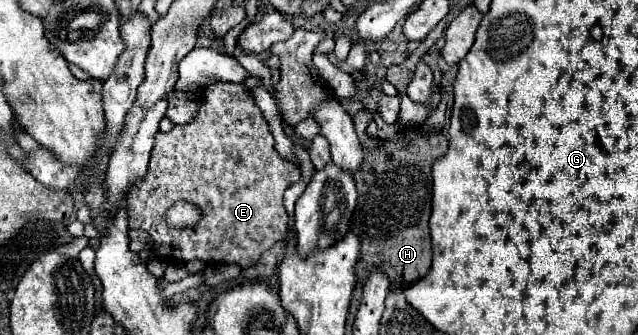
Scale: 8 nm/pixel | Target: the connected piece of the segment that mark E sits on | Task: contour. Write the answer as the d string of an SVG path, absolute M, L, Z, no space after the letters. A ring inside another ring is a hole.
M212 84L202 94L202 106L194 122L174 126L172 132L158 132L148 172L128 192L130 228L146 230L156 242L154 254L168 262L188 262L200 258L206 264L238 264L240 268L252 266L274 242L282 240L288 230L288 214L282 204L284 190L298 182L300 170L284 160L274 148L274 136L264 120L260 108L254 104L250 88L242 84ZM186 200L200 208L200 220L194 228L170 228L164 220L166 210L176 202Z

